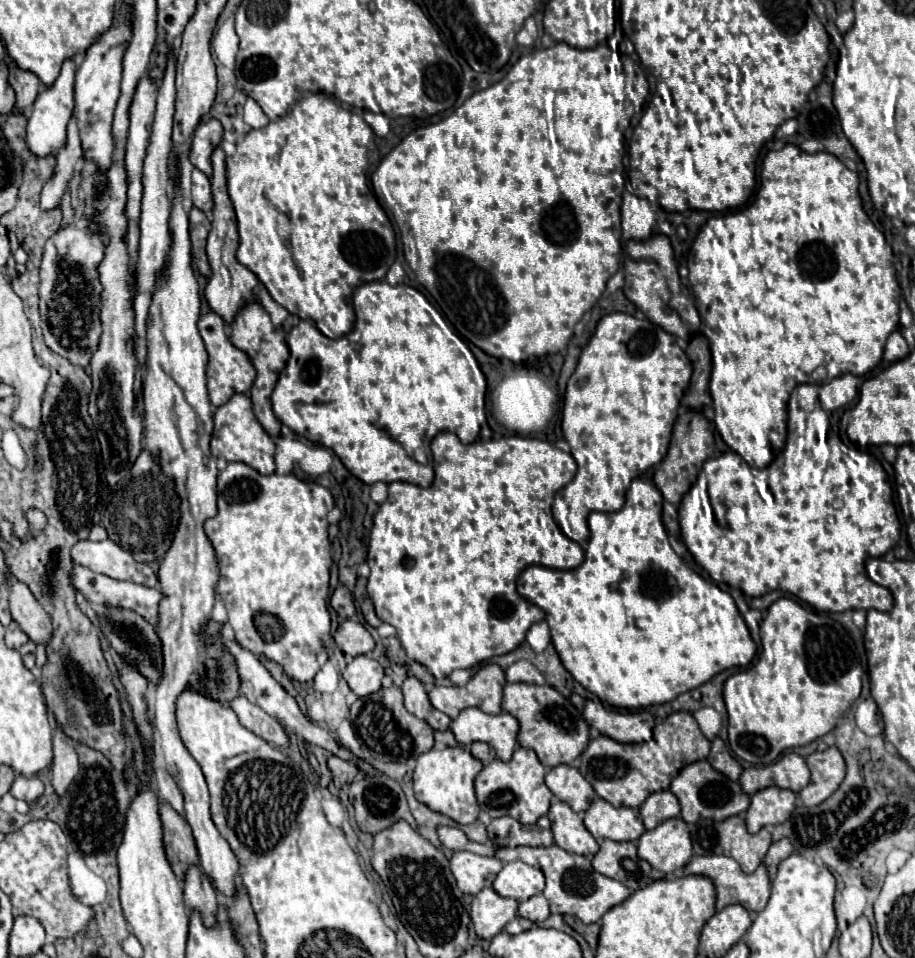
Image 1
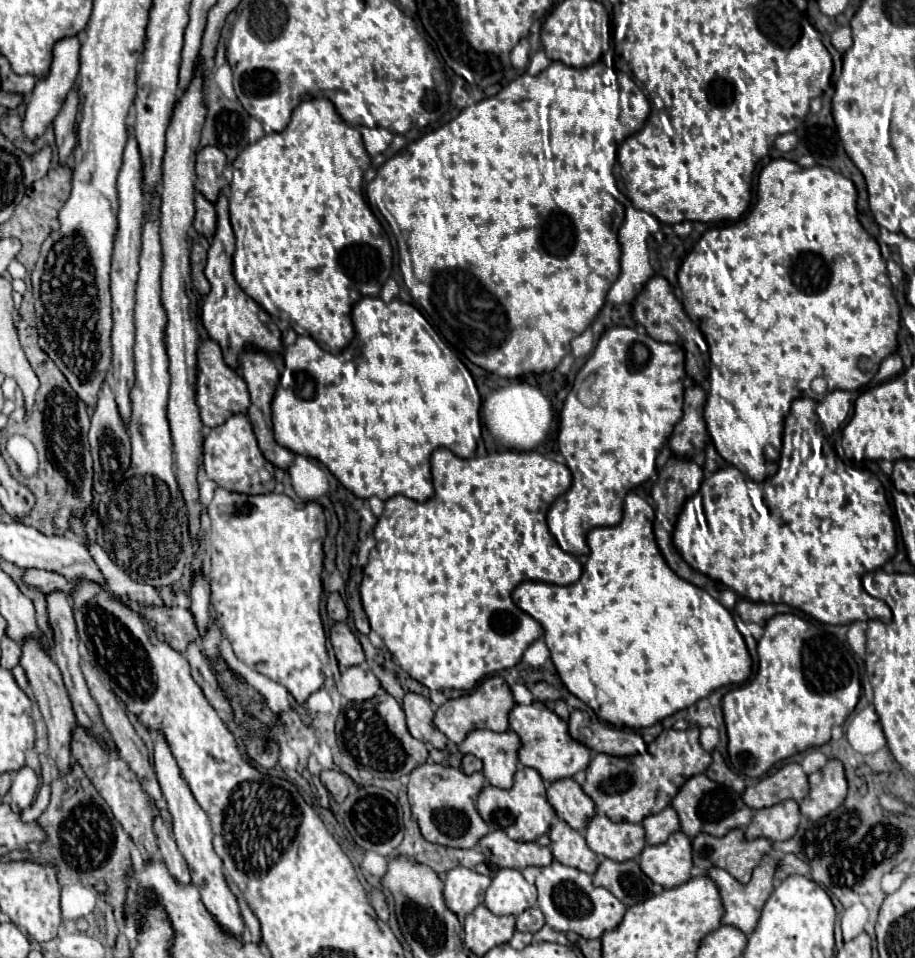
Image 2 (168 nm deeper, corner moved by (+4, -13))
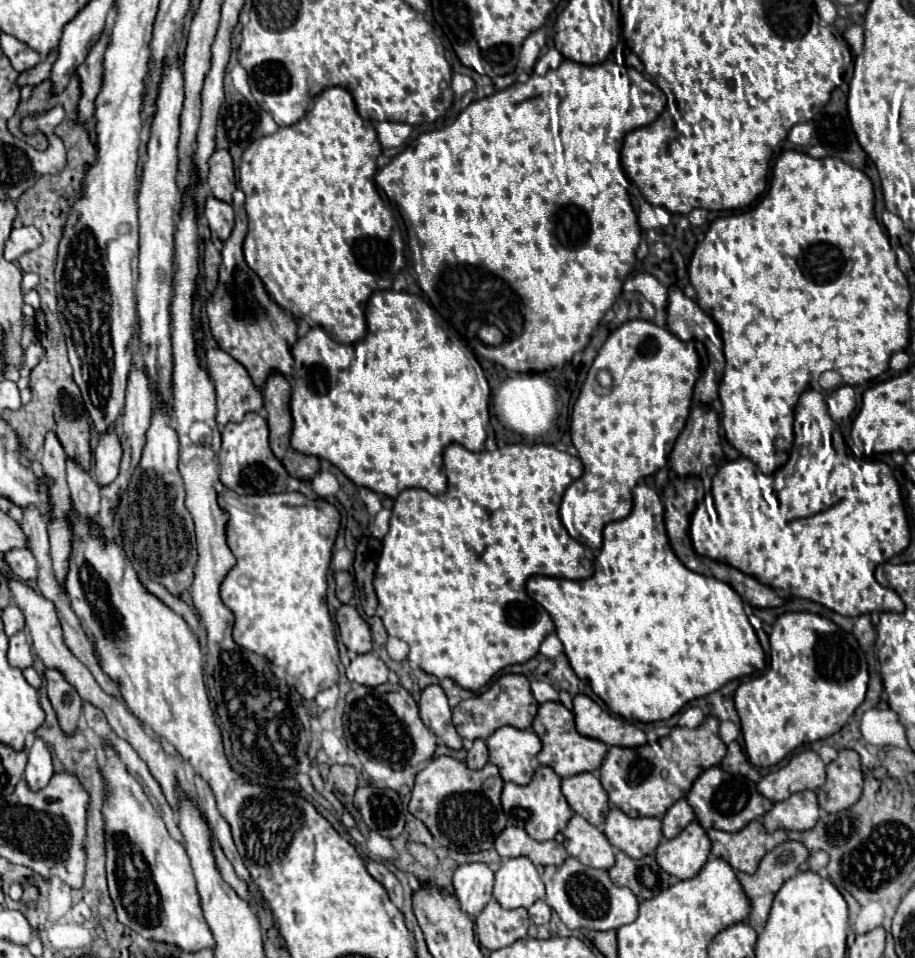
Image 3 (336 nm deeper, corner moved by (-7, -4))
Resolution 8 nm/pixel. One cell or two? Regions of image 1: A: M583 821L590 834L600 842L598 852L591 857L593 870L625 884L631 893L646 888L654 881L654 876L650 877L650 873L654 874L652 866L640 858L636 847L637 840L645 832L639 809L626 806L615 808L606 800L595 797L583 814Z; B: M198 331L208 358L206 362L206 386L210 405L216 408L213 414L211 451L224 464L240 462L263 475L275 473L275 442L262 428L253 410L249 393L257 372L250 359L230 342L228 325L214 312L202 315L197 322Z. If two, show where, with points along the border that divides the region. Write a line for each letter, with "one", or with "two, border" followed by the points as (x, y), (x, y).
A: two, border (600, 842), (607, 838), (635, 843)
B: two, border (248, 395), (238, 392), (216, 409)

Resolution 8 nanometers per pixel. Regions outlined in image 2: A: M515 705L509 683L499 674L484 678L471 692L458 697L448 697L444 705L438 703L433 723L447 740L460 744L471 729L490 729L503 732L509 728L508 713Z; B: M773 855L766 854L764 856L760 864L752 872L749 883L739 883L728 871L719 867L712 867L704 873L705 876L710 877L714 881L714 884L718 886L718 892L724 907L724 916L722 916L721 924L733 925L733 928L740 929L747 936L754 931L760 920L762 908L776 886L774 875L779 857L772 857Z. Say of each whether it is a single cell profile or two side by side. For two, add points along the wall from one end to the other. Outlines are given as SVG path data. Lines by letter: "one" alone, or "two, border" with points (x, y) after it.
A: one
B: one

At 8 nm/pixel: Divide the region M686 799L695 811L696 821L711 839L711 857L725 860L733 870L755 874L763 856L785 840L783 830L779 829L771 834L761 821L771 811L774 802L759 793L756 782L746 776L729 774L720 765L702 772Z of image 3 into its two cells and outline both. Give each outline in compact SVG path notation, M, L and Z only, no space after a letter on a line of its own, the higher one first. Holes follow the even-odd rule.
M720 765L712 766L702 772L695 780L686 799L695 811L696 821L703 829L707 831L716 828L732 833L739 832L753 820L761 820L767 812L771 811L774 804L759 793L756 782L746 776L729 774L722 770Z
M753 820L734 833L711 828L706 831L712 844L710 855L725 860L733 870L755 874L763 856L785 840L785 832L776 831L767 832L761 820Z

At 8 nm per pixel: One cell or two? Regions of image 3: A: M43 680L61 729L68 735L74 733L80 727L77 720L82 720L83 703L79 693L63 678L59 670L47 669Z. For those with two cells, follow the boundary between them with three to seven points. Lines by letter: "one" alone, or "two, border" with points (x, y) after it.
A: one

